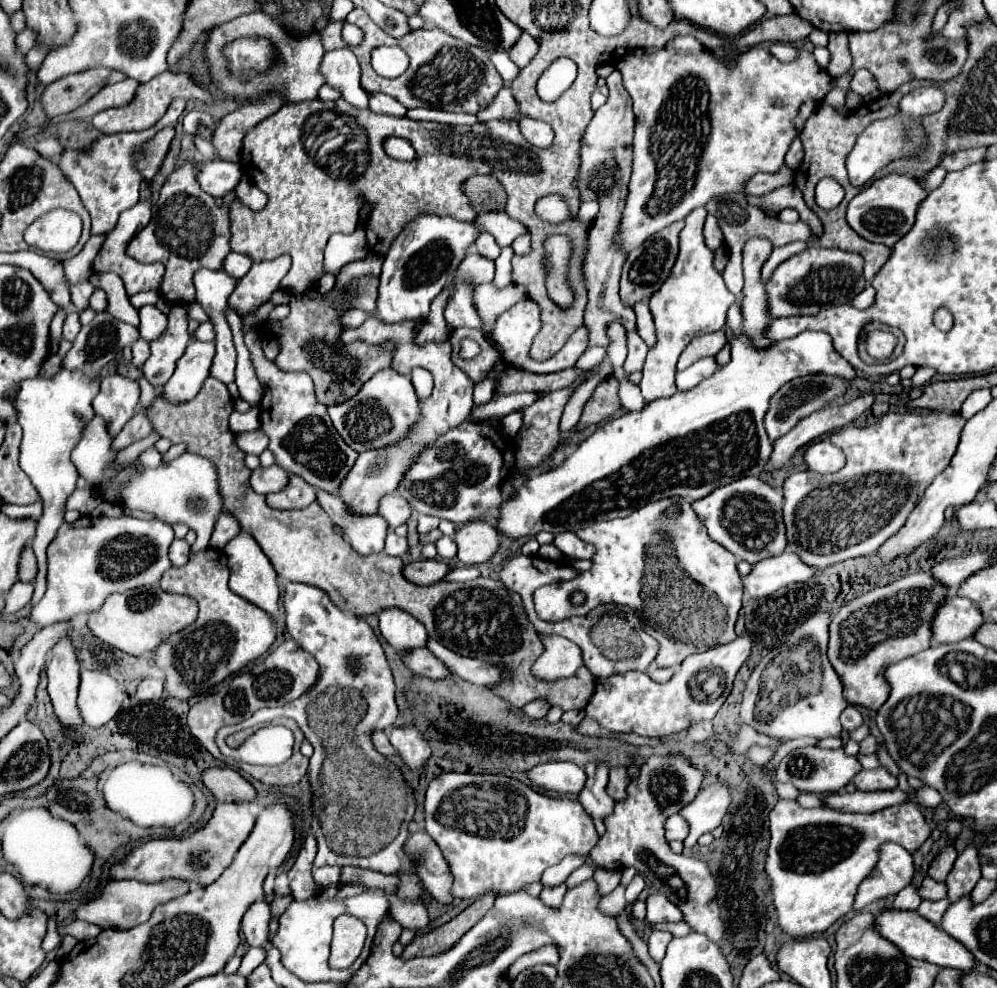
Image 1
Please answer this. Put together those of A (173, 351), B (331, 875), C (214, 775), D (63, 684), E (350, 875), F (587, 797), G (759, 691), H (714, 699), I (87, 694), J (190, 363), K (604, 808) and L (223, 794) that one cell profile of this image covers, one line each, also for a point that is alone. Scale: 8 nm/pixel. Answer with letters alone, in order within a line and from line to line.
A
B
C L
D
E
F K
G
H
I
J

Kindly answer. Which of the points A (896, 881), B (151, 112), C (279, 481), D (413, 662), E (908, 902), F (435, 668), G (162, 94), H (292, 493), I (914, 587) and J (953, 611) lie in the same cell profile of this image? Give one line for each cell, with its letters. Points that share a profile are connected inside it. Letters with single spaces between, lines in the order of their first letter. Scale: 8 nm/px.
A
B G
C
D F
E
H
I
J

